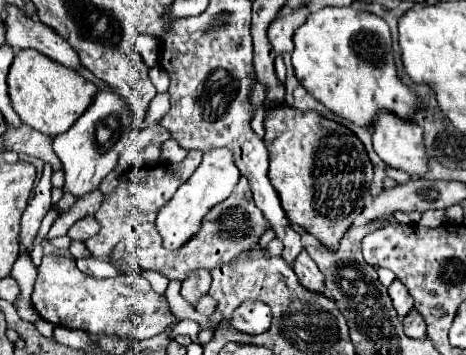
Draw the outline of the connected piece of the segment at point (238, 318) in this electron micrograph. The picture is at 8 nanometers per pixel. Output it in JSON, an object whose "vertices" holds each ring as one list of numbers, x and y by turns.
{"vertices":[[245,300,231,316,231,320,227,324,231,324,233,330,255,336,255,334,263,334,265,330,269,330,271,326,271,310,267,304,257,302,257,300]]}

